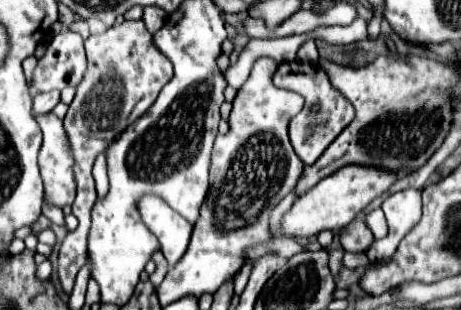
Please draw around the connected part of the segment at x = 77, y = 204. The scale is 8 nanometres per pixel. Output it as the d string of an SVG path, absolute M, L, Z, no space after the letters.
M125 20L123 24L113 24L103 34L89 36L85 40L87 50L87 72L77 86L77 94L69 104L65 116L65 130L75 154L75 180L77 180L77 198L73 202L73 214L79 220L75 232L69 232L59 250L59 280L63 292L71 294L75 274L87 260L87 234L91 226L91 208L97 200L95 182L91 168L95 158L129 126L129 116L139 100L145 96L155 102L159 90L171 80L173 66L159 54L153 46L153 36L147 32L143 20Z

